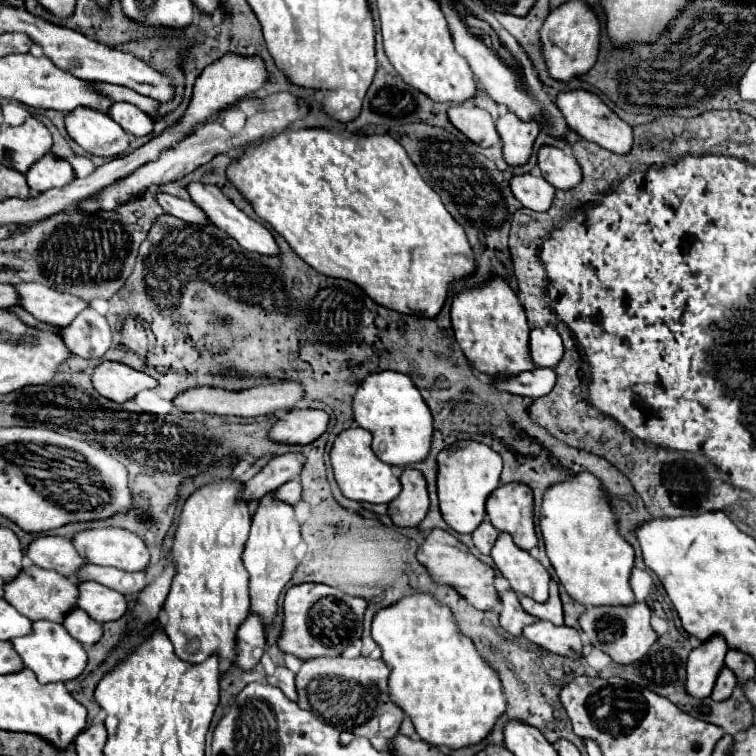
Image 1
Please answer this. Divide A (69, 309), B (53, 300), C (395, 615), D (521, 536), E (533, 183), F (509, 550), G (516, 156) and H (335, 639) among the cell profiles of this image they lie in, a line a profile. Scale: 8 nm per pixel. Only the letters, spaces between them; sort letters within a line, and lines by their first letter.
A B
C
D
E
F
G
H

